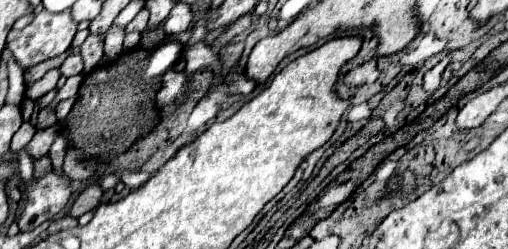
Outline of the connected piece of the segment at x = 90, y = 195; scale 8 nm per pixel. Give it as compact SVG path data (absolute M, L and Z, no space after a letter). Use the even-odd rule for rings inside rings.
M92 183L92 185L90 185L88 189L84 189L84 191L80 193L80 197L74 201L74 205L72 205L72 209L70 209L70 215L78 219L80 215L96 209L98 203L100 203L100 197L102 197L102 189Z

